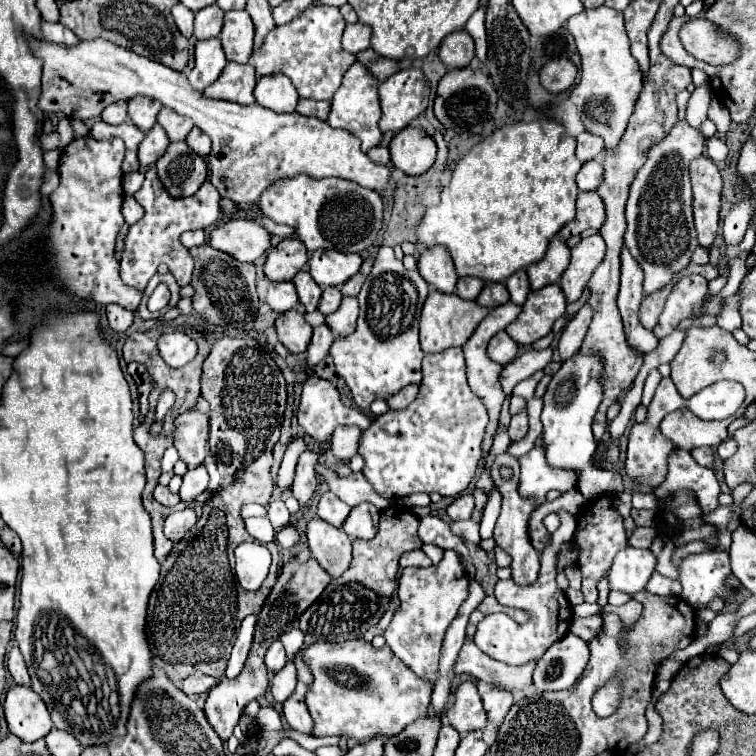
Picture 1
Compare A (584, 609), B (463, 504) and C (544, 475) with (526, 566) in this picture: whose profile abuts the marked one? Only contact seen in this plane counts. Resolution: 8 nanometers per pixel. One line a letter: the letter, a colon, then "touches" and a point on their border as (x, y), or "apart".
A: apart
B: apart
C: touches (517, 486)

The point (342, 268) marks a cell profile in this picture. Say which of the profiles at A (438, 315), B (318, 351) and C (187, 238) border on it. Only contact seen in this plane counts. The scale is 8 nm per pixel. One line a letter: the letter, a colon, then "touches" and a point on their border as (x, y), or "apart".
A: apart
B: apart
C: apart

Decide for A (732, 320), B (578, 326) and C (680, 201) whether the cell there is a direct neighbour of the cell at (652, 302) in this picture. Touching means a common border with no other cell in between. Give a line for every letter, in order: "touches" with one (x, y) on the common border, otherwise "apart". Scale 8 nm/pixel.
A: apart
B: apart
C: touches (657, 288)

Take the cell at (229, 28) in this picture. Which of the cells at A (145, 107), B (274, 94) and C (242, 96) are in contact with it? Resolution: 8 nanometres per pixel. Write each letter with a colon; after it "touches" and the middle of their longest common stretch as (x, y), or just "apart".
A: apart
B: apart
C: touches (239, 63)

